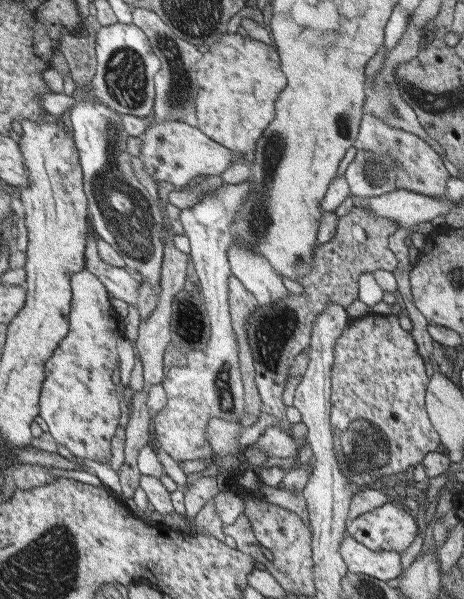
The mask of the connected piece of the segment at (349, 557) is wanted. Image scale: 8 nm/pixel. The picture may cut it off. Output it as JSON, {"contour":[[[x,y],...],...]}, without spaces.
{"contour":[[[344,530],[338,553],[348,572],[366,574],[386,582],[401,574],[400,555],[394,550],[371,550],[356,542]]]}

